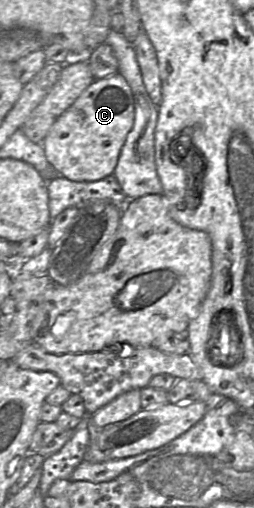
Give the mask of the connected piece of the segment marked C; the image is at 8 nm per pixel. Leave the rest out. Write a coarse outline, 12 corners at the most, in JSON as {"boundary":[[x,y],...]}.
{"boundary":[[118,72],[52,124],[47,161],[71,181],[114,172],[134,122]]}

